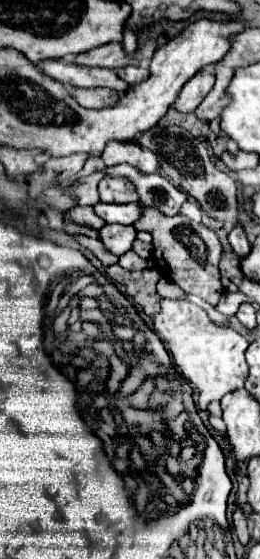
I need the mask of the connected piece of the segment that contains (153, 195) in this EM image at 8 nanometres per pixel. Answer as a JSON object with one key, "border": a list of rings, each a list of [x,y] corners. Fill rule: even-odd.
{"border":[[[117,165],[117,167],[109,167],[105,171],[107,171],[107,175],[131,179],[137,187],[141,203],[147,207],[155,207],[161,213],[177,215],[181,211],[181,205],[189,199],[187,193],[179,191],[175,185],[171,185],[159,173],[145,175],[145,173],[139,173],[139,169],[131,167],[131,165]]]}

